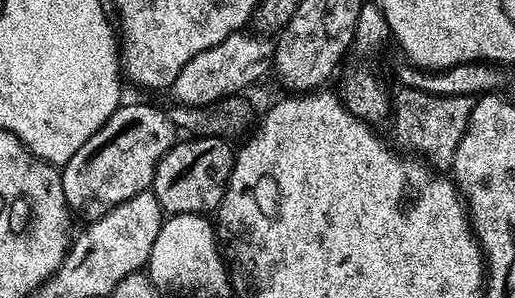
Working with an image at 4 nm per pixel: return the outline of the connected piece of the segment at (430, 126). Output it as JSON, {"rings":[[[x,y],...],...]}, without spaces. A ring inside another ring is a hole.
{"rings":[[[400,87],[396,95],[394,92],[389,112],[390,118],[395,118],[394,146],[404,147],[407,151],[420,151],[423,155],[440,155],[443,161],[450,160],[465,133],[467,118],[475,107],[475,99],[469,95],[434,95],[415,87]]]}

